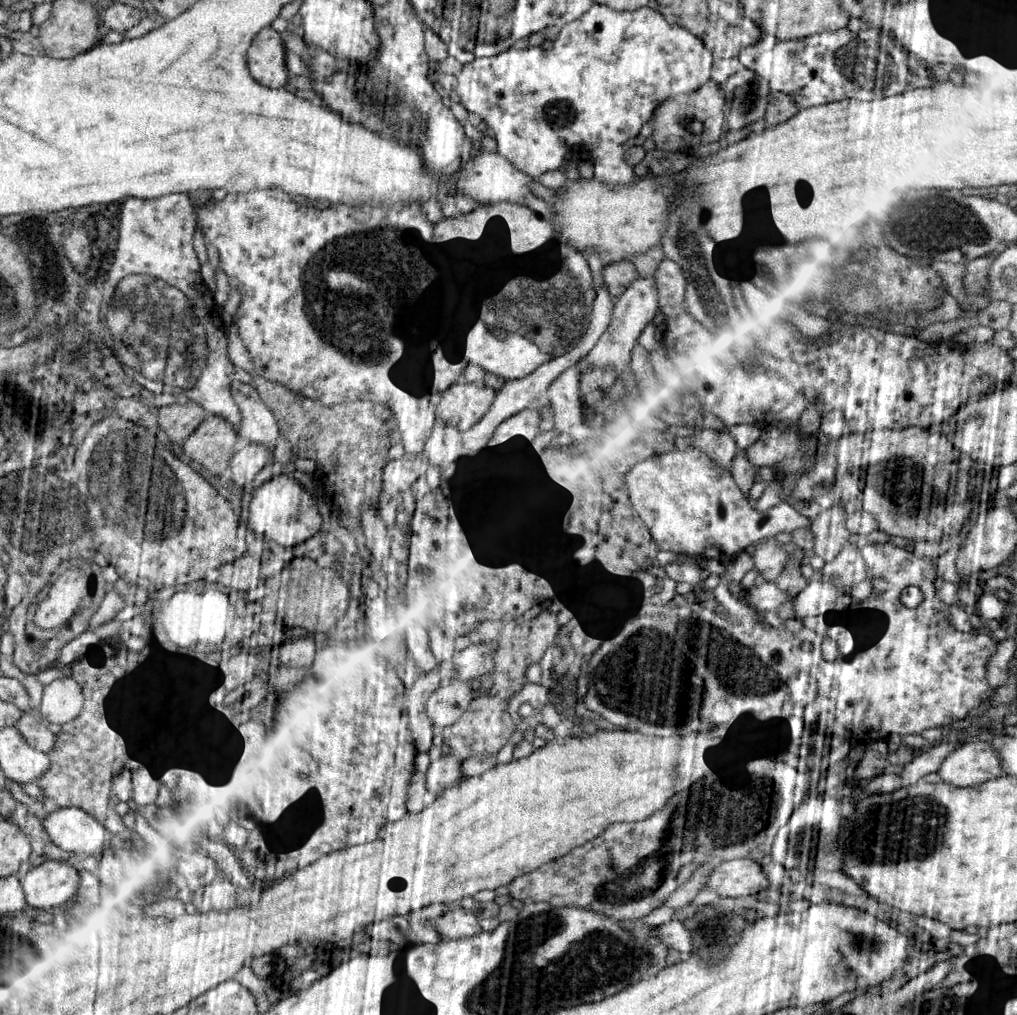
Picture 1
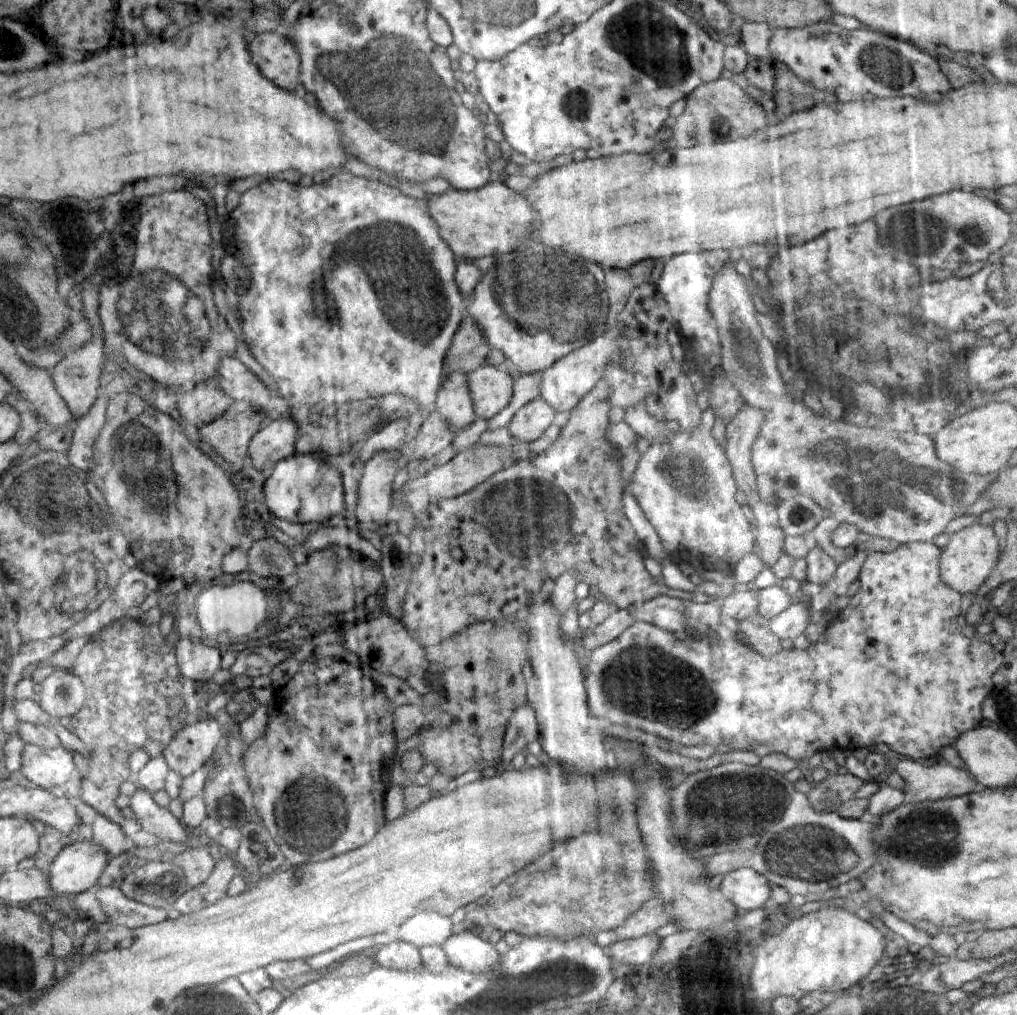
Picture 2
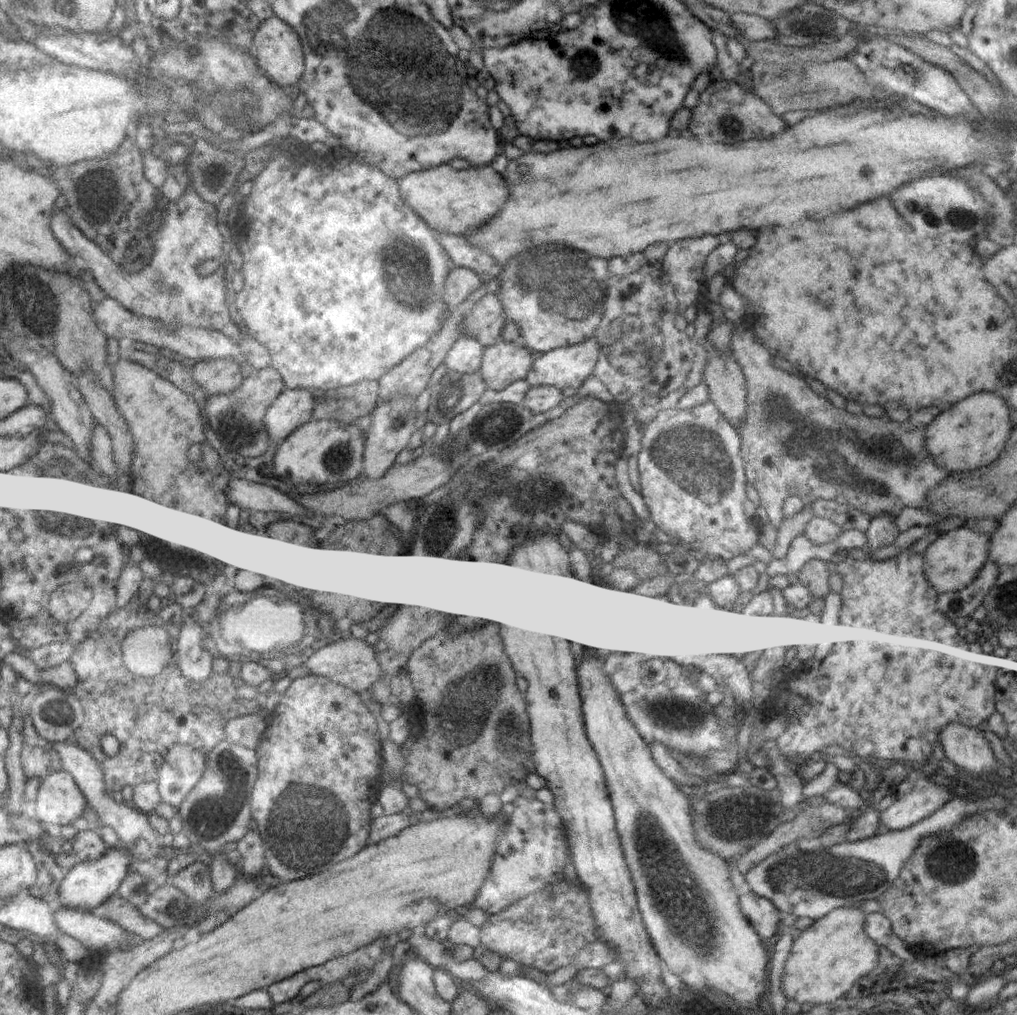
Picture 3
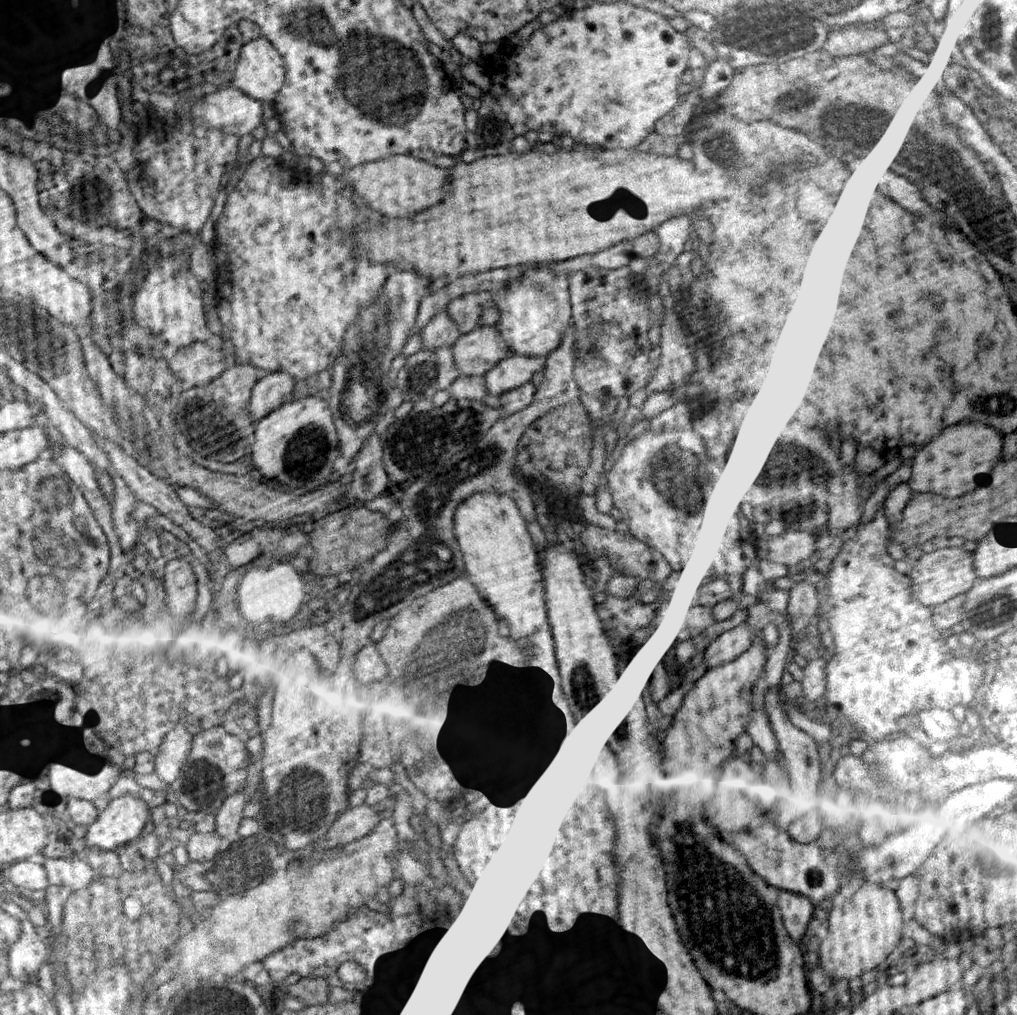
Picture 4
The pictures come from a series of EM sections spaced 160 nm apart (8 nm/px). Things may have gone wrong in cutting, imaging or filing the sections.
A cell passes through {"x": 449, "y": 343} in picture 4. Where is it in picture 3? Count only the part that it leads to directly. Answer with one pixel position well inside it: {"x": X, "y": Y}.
{"x": 465, "y": 357}

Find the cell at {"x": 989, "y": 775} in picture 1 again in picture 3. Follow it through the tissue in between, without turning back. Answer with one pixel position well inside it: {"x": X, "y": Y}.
{"x": 916, "y": 798}

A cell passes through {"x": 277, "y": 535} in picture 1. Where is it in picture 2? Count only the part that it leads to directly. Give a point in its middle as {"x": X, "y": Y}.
{"x": 305, "y": 488}

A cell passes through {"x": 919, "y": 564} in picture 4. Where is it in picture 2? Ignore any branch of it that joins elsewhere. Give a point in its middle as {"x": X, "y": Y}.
{"x": 965, "y": 564}

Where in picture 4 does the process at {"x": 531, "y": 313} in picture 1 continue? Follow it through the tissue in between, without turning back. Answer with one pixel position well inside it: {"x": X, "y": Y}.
{"x": 536, "y": 310}

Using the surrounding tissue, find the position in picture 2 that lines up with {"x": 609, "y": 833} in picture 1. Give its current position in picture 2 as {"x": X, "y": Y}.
{"x": 601, "y": 840}

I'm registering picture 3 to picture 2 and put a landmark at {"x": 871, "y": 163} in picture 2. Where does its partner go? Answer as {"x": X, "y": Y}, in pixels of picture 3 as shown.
{"x": 872, "y": 156}

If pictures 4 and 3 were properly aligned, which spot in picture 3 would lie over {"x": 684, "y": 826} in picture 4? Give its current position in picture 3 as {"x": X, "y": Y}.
{"x": 656, "y": 836}

